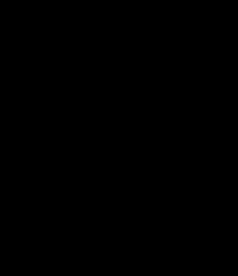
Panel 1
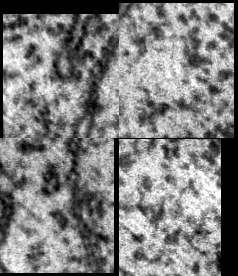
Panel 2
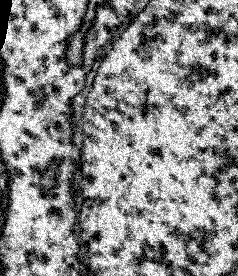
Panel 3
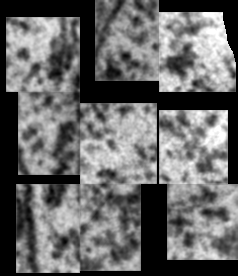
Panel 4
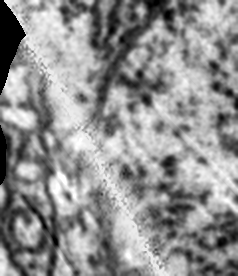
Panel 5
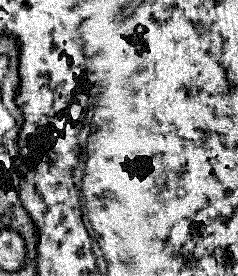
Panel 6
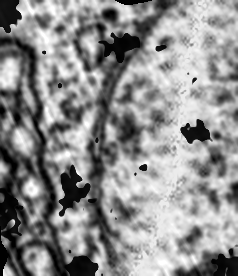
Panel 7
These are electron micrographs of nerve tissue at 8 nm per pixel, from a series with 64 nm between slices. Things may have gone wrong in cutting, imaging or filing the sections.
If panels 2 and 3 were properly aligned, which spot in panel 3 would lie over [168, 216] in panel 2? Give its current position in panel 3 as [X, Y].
[173, 224]

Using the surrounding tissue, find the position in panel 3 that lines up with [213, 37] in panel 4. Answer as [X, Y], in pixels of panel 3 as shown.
[237, 51]

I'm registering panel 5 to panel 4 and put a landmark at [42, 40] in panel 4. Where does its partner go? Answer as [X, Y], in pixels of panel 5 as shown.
[72, 29]

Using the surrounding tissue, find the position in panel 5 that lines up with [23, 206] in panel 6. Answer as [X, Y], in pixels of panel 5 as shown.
[52, 200]

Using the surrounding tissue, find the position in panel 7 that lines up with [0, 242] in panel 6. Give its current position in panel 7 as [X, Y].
[23, 251]

